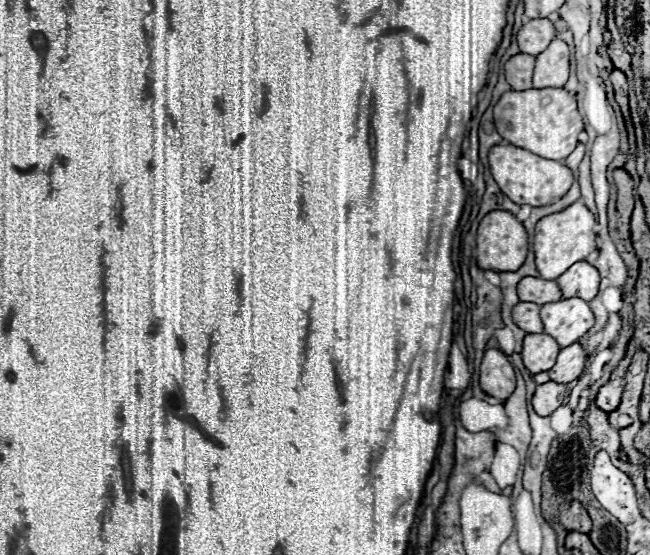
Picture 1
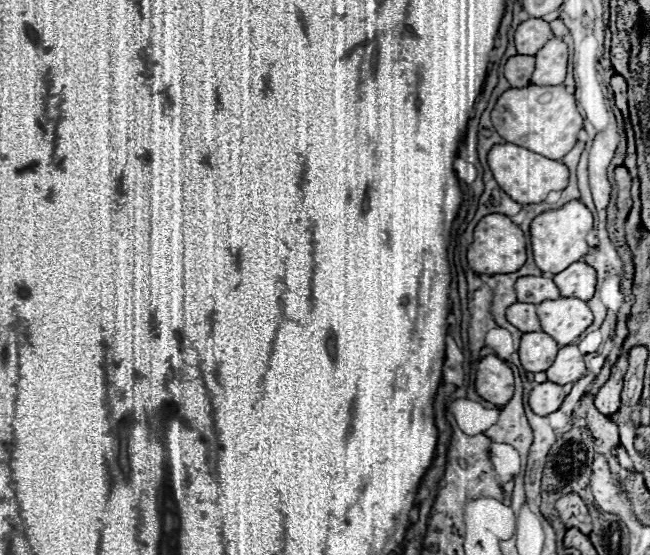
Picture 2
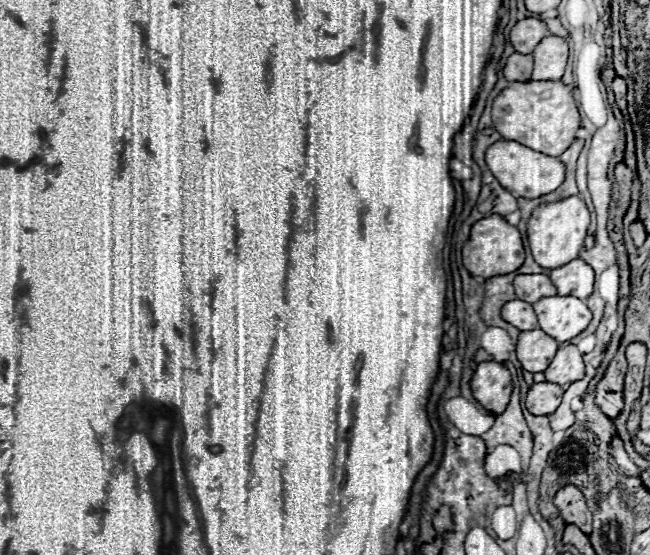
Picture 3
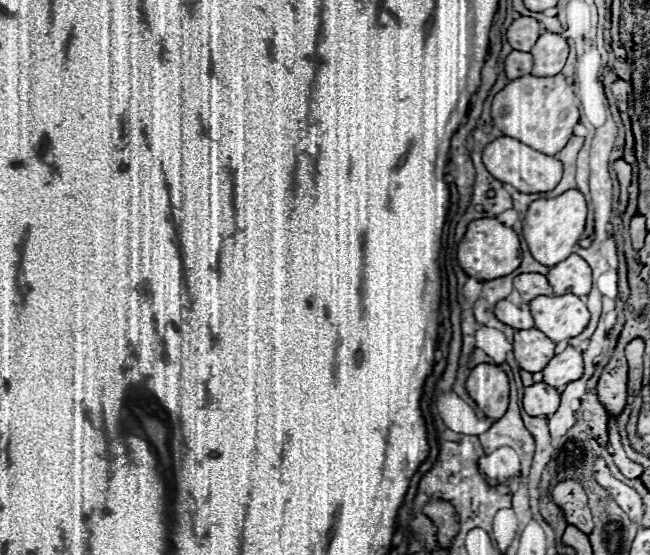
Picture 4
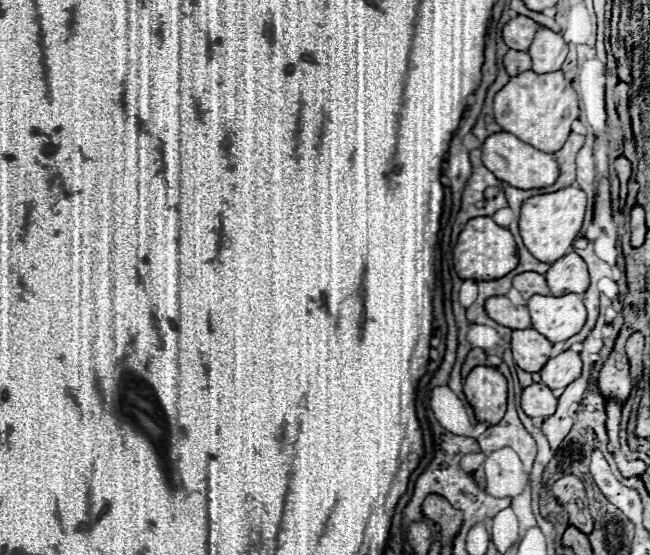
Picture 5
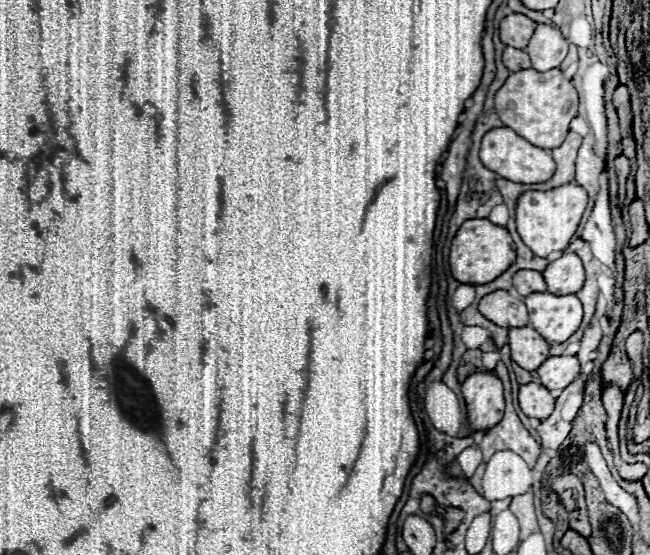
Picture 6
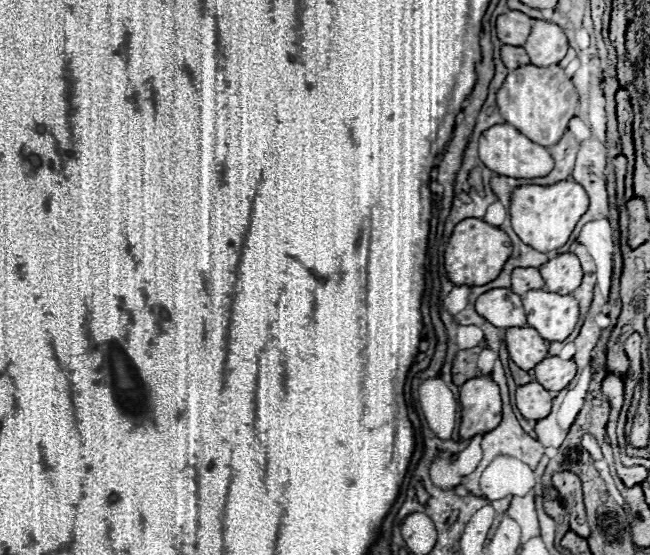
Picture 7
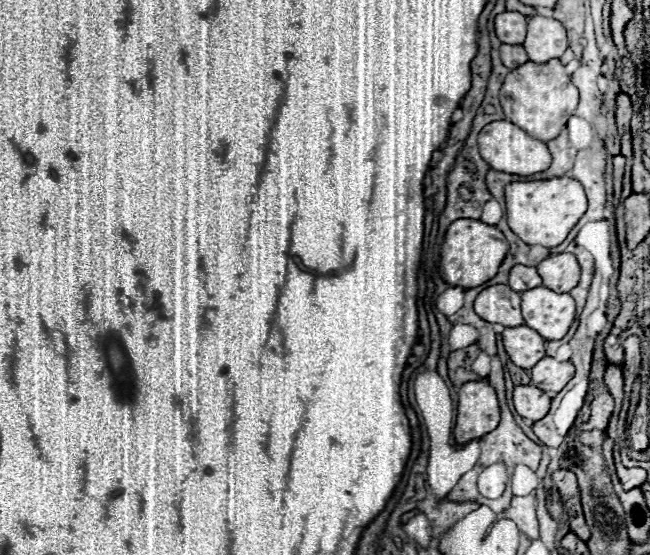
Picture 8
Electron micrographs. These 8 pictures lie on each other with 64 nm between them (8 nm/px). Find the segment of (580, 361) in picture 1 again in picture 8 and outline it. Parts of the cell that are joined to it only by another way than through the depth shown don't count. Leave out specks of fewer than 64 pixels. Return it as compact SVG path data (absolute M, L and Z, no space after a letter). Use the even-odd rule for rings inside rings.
M544 356L532 370L532 384L536 382L538 388L544 392L560 392L572 378L574 378L574 366L572 362L560 362L556 358Z

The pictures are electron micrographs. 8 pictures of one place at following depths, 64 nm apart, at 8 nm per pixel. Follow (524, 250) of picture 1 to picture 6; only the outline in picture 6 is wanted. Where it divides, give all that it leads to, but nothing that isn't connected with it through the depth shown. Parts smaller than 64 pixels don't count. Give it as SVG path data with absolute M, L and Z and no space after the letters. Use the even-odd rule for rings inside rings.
M488 218L466 220L450 246L450 270L452 276L462 284L486 284L504 274L516 260L512 236L506 228L492 224Z

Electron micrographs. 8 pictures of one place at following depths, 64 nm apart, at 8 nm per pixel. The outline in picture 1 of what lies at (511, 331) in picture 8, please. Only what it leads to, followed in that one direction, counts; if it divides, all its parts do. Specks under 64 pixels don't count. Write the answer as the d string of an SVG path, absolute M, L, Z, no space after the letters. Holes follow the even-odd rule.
M526 334L522 360L524 366L532 372L546 372L556 364L556 356L560 352L558 342L548 334Z

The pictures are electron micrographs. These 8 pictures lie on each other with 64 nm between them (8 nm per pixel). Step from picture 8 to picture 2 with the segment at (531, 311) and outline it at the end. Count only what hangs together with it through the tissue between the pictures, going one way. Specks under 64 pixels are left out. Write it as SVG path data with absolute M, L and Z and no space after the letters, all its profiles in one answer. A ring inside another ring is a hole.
M558 298L536 306L542 330L550 334L560 346L574 344L576 338L592 324L592 312L584 300Z

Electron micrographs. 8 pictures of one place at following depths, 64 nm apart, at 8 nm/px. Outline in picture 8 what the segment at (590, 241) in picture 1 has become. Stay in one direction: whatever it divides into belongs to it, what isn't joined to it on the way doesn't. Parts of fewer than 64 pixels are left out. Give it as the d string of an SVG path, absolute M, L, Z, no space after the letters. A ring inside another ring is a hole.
M568 176L536 182L512 182L506 188L508 226L518 238L522 238L530 246L544 246L544 248L560 246L566 240L568 232L582 218L586 208L588 200L584 188L580 186L580 182Z

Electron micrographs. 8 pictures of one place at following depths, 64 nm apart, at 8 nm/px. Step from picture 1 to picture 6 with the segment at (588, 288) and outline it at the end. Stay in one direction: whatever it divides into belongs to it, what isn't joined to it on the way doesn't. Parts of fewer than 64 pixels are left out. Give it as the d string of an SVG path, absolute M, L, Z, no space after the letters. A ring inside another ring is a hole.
M564 252L558 260L550 262L542 276L548 284L548 292L558 296L580 292L586 282L582 260L574 252Z

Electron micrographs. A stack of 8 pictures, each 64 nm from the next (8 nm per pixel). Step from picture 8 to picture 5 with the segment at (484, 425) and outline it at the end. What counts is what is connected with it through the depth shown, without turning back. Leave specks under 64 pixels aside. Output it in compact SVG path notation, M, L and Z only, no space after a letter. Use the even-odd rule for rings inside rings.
M476 366L464 380L464 394L470 400L476 418L486 424L498 424L506 412L506 378L492 366Z

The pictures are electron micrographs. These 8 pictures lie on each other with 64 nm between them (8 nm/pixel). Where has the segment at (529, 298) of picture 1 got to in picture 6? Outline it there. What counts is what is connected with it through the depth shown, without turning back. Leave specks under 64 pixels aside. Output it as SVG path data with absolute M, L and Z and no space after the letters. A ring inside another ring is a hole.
M520 270L514 274L514 288L522 296L528 296L532 292L546 292L546 282L536 270Z

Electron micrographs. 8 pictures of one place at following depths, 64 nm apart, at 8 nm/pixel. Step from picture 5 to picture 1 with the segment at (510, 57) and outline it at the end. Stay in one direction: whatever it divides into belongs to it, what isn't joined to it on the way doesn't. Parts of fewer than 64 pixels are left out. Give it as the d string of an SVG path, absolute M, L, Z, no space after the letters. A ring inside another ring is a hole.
M516 54L504 64L504 74L512 90L530 90L532 70L534 70L534 56L530 54Z

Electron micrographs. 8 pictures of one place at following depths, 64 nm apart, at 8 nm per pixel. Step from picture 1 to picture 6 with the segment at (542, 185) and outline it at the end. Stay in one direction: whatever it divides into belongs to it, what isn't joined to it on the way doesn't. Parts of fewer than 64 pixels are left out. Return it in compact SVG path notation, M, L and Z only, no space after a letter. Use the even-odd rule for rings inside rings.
M494 128L484 134L482 148L480 148L480 160L486 168L496 172L500 178L516 182L516 184L542 184L548 182L554 176L556 162L552 160L548 150L536 148L528 144L522 136L512 132L510 128Z

